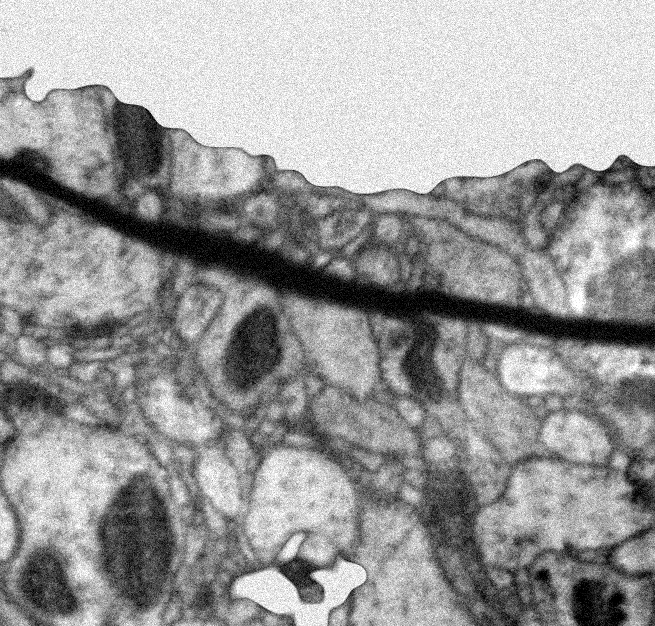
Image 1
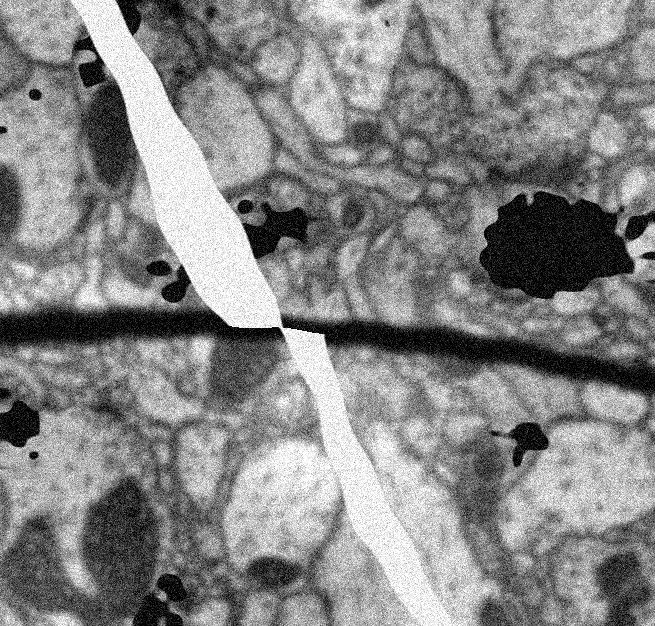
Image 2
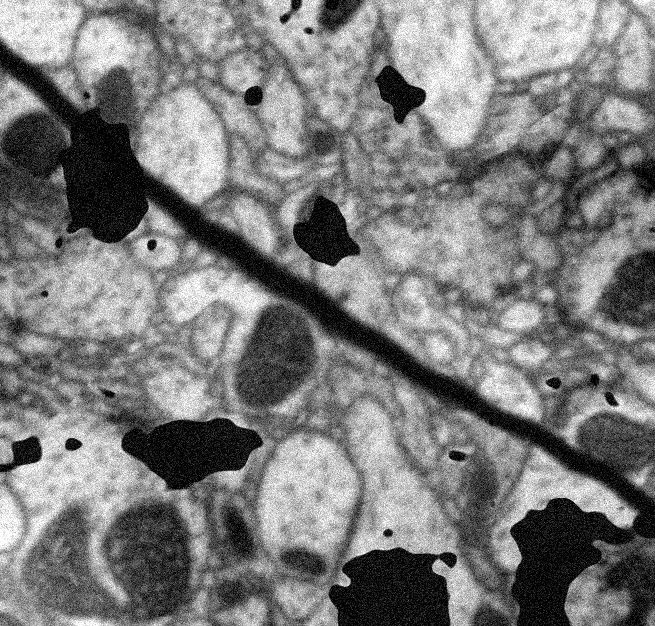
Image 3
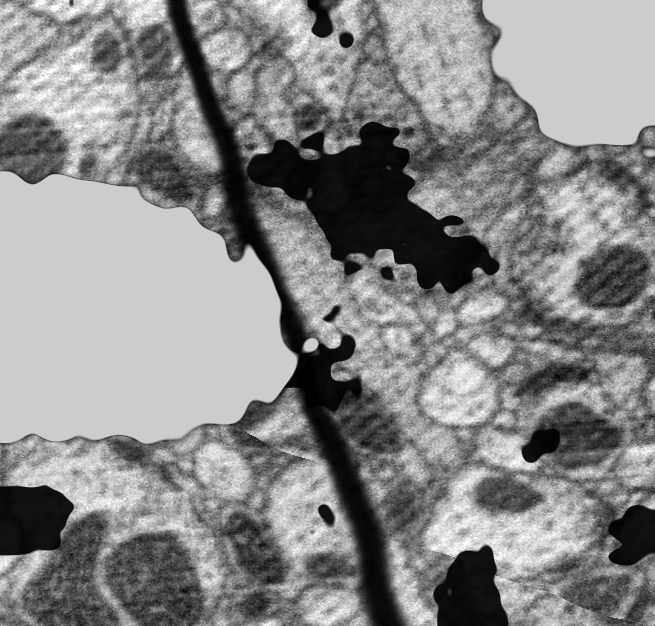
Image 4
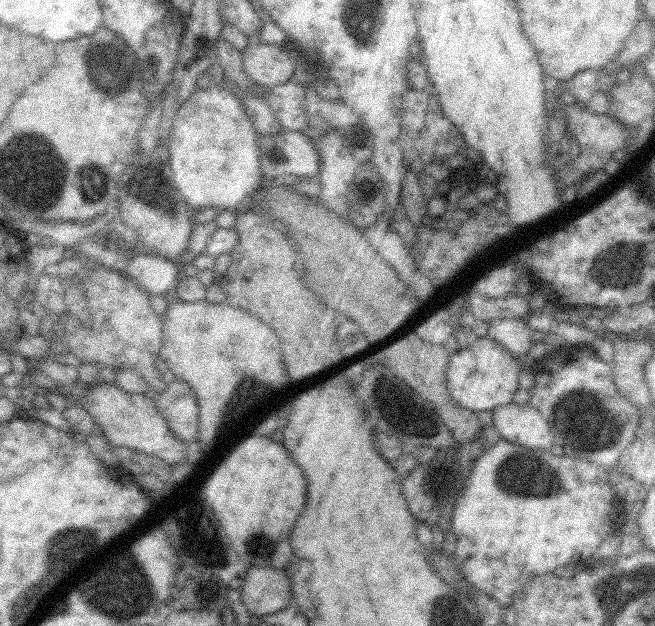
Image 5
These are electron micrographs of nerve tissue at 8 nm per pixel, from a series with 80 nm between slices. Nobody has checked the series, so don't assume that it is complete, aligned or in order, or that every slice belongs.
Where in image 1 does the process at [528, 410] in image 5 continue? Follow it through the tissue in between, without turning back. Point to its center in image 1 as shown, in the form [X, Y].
[572, 435]

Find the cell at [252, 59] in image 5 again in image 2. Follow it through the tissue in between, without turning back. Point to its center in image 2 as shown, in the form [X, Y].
[278, 57]

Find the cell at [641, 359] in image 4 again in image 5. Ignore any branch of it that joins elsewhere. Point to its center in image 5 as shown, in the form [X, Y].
[629, 354]

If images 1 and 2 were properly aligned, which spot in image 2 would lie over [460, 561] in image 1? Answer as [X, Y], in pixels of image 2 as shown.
[483, 538]

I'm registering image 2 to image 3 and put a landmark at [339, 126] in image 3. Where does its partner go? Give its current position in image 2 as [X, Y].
[376, 118]

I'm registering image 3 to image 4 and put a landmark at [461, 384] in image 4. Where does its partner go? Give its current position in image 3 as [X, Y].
[502, 395]

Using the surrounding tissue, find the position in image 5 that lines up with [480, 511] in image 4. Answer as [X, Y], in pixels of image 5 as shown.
[507, 493]

